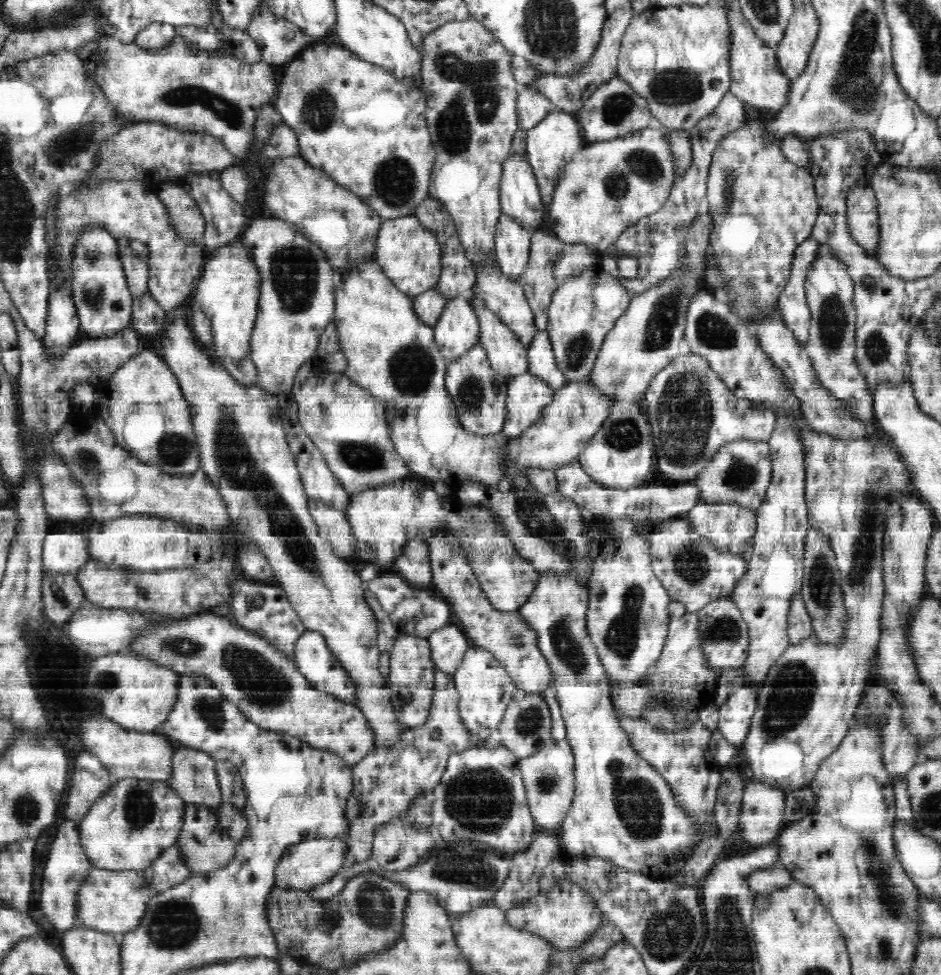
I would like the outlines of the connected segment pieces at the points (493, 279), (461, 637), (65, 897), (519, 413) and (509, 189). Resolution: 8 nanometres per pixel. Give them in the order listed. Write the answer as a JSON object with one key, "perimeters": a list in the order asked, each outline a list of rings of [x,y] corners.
{"perimeters":[[[[488,262],[488,265],[484,266],[484,270],[476,270],[476,282],[470,290],[471,294],[480,295],[480,299],[486,303],[486,307],[500,317],[500,320],[512,330],[526,350],[528,346],[531,346],[532,338],[535,338],[538,330],[536,330],[534,322],[534,313],[532,313],[528,299],[524,295],[524,289],[518,280],[512,281],[505,277],[496,262]]],[[[450,623],[437,628],[429,636],[428,642],[435,670],[450,673],[452,676],[463,661],[466,651],[472,647],[462,628]]],[[[66,819],[57,828],[57,834],[50,846],[50,854],[44,868],[42,878],[42,892],[40,892],[40,903],[42,921],[52,924],[58,930],[70,930],[78,925],[78,903],[80,889],[88,881],[95,868],[87,854],[83,850],[79,833],[80,820]]],[[[528,371],[511,378],[507,386],[506,420],[501,431],[508,439],[520,437],[539,420],[555,392],[547,382]]],[[[509,152],[505,158],[500,181],[502,213],[514,217],[520,225],[538,232],[546,205],[542,201],[536,175],[524,154]]]]}

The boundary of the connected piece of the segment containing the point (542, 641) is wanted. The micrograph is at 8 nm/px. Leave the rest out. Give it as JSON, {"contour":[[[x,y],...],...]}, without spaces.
{"contour":[[[541,573],[534,592],[523,606],[518,607],[524,621],[532,629],[536,629],[538,646],[544,658],[548,659],[552,671],[552,686],[566,724],[565,739],[574,753],[575,793],[558,835],[564,854],[576,858],[600,858],[620,869],[660,882],[680,874],[707,839],[704,838],[704,831],[700,831],[702,827],[698,825],[698,821],[676,803],[676,797],[672,795],[672,789],[663,774],[658,773],[646,759],[636,753],[628,735],[619,725],[611,699],[612,686],[588,634],[588,607],[588,588],[583,582],[576,581],[573,577]]]}

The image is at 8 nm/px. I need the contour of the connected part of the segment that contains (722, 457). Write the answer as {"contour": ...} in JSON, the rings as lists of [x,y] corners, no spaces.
{"contour":[[[740,440],[732,442],[718,450],[712,461],[706,464],[703,472],[700,472],[693,482],[700,486],[700,495],[704,502],[731,503],[744,509],[758,510],[767,498],[766,492],[772,478],[771,448],[762,441]]]}

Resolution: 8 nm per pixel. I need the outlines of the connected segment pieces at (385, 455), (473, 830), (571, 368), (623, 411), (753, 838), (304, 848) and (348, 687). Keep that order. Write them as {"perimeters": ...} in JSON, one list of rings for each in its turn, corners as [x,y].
{"perimeters":[[[[309,359],[300,367],[290,392],[298,406],[299,424],[349,493],[360,493],[381,485],[390,485],[407,476],[408,463],[404,462],[392,443],[384,402],[372,396],[368,390],[352,383],[343,373],[324,371],[315,360]]],[[[496,738],[491,739],[488,746],[473,746],[449,756],[440,784],[430,792],[433,796],[432,825],[438,828],[442,841],[452,842],[453,838],[462,838],[470,842],[480,842],[506,856],[528,850],[528,846],[534,842],[533,836],[538,828],[528,807],[519,767],[520,759]]],[[[601,260],[584,267],[581,273],[568,275],[560,282],[548,307],[546,330],[566,384],[587,381],[606,334],[611,332],[616,320],[626,312],[630,299],[628,289],[619,281],[619,277],[606,273]]],[[[622,401],[612,404],[608,418],[600,431],[579,454],[578,461],[597,483],[607,487],[629,489],[646,484],[652,468],[652,452],[655,450],[649,419],[637,404]]],[[[758,780],[743,788],[740,802],[740,836],[750,846],[770,845],[787,823],[784,820],[787,793]]],[[[340,837],[309,838],[287,848],[275,871],[275,886],[280,889],[310,891],[336,876],[348,858],[348,846]]],[[[305,630],[296,642],[294,659],[300,673],[316,689],[324,690],[347,703],[356,700],[354,679],[334,657],[322,633]]]]}

